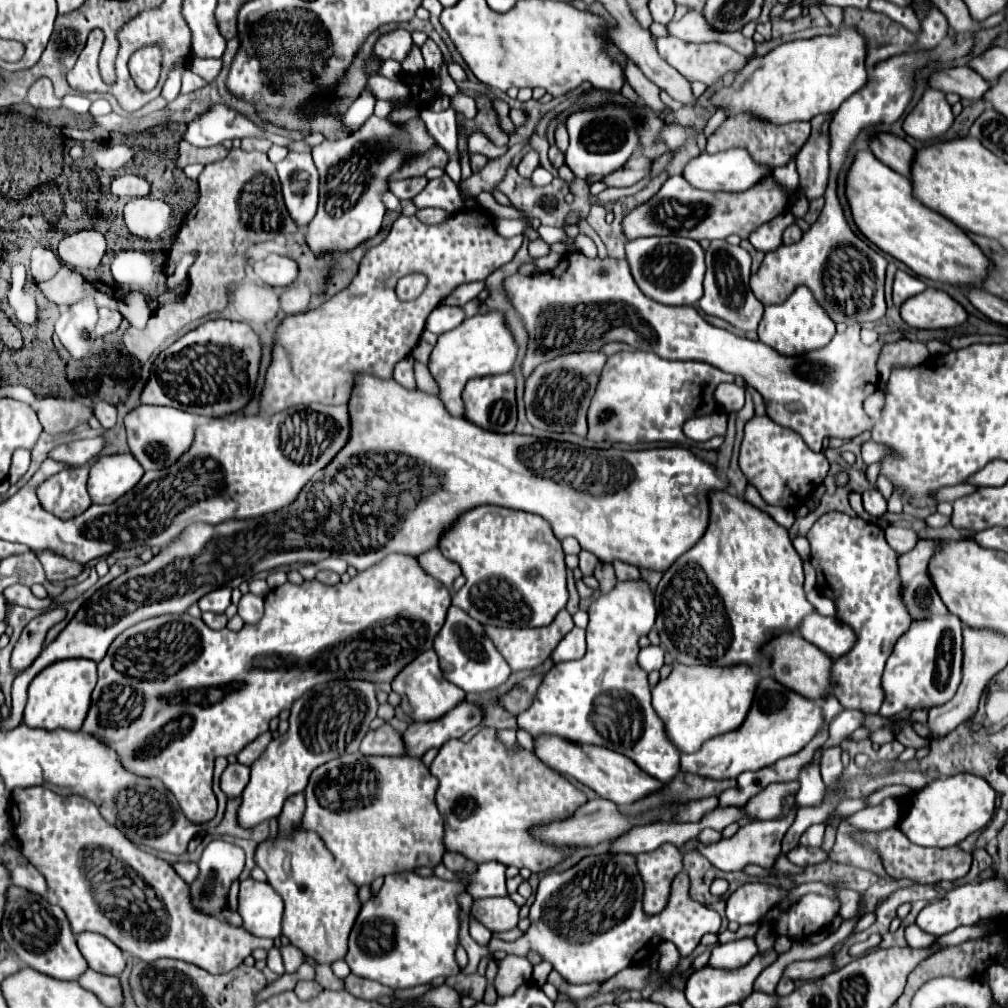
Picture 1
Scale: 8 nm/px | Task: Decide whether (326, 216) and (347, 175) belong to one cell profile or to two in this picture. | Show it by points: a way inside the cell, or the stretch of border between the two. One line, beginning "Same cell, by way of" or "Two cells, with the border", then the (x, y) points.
Same cell, by way of (322, 213), (322, 200), (338, 178)

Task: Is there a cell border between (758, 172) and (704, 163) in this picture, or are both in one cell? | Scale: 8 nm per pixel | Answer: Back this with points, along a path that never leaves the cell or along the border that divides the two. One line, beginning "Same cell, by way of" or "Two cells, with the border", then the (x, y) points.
Same cell, by way of (731, 167)

